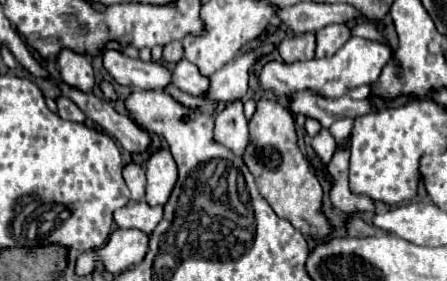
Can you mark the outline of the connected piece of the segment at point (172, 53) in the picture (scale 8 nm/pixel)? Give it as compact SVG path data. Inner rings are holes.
M171 41L165 49L163 49L163 59L167 63L177 63L183 59L183 47L181 47L181 41Z

